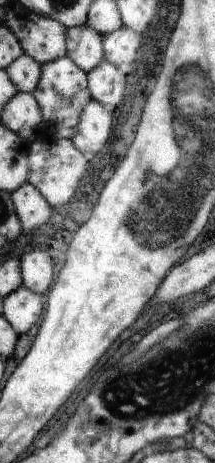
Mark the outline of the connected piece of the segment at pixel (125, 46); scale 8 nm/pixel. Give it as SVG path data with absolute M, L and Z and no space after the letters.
M122 26L117 32L102 39L105 42L105 59L113 65L131 65L137 57L141 43L141 34Z

